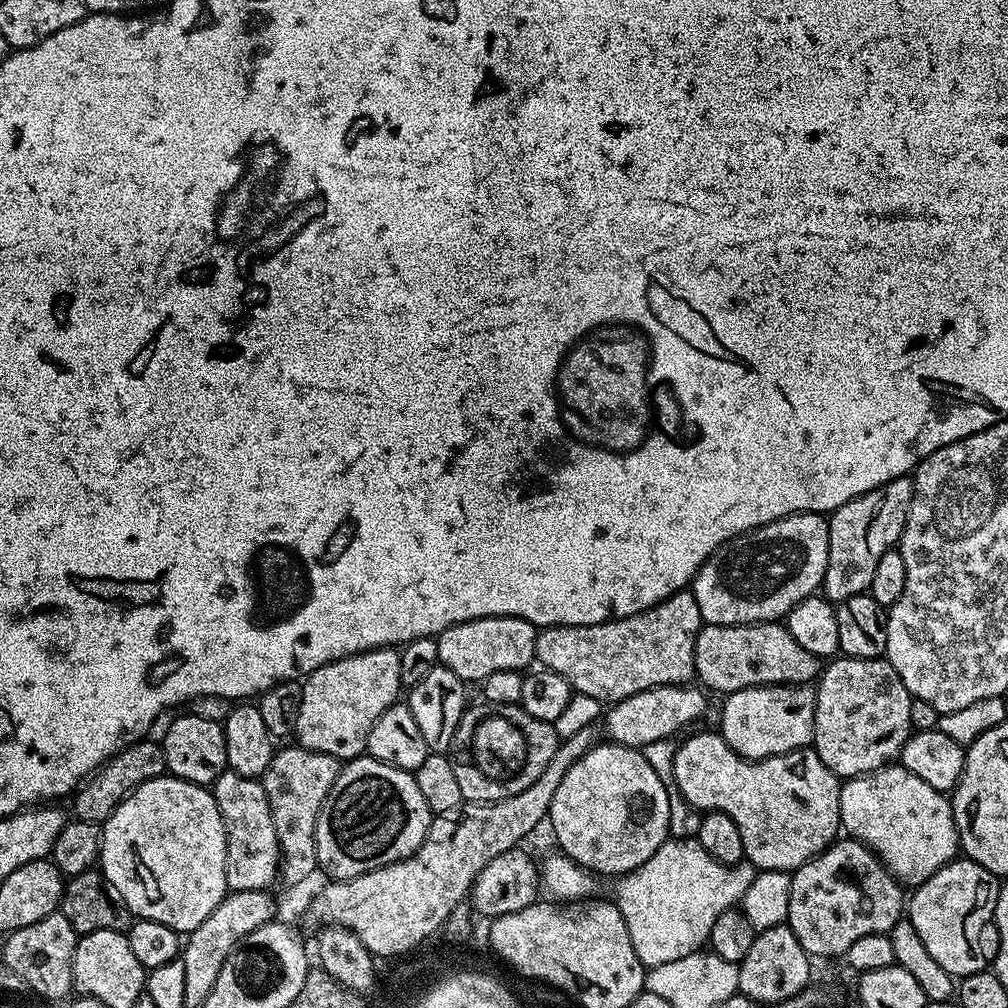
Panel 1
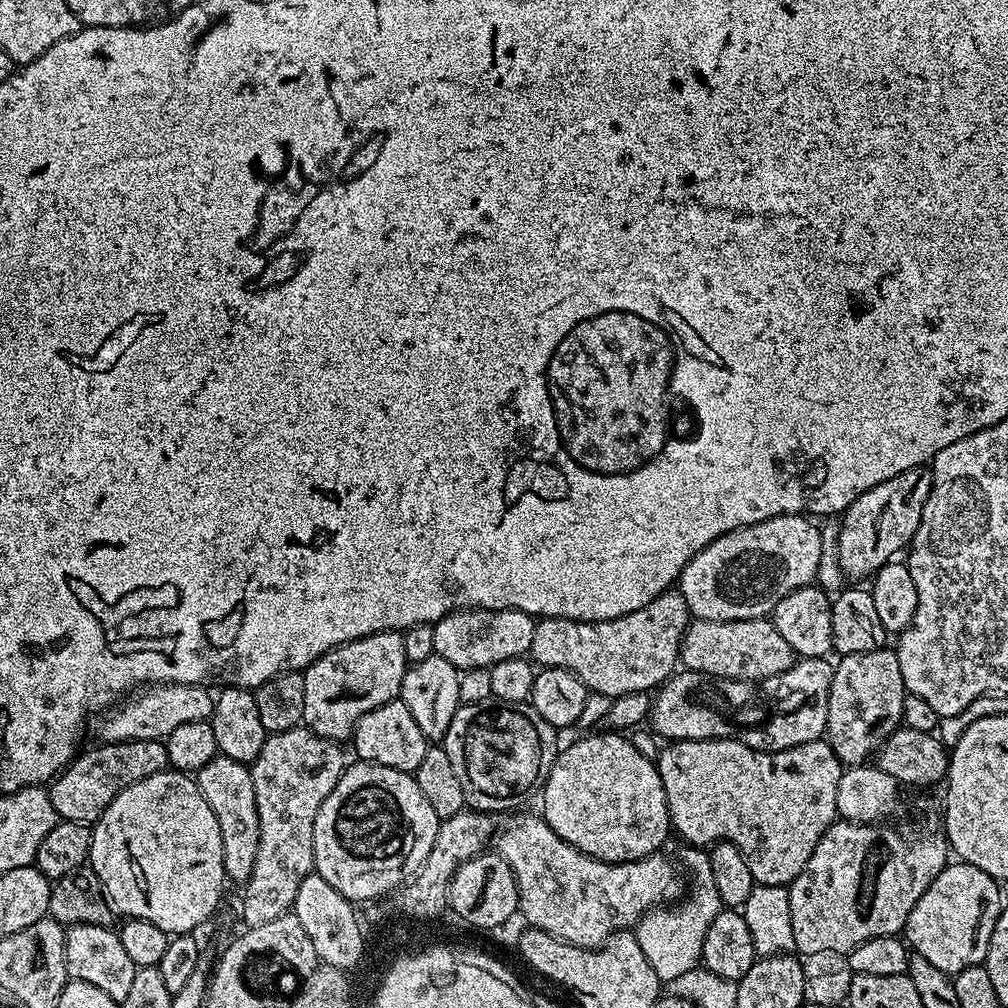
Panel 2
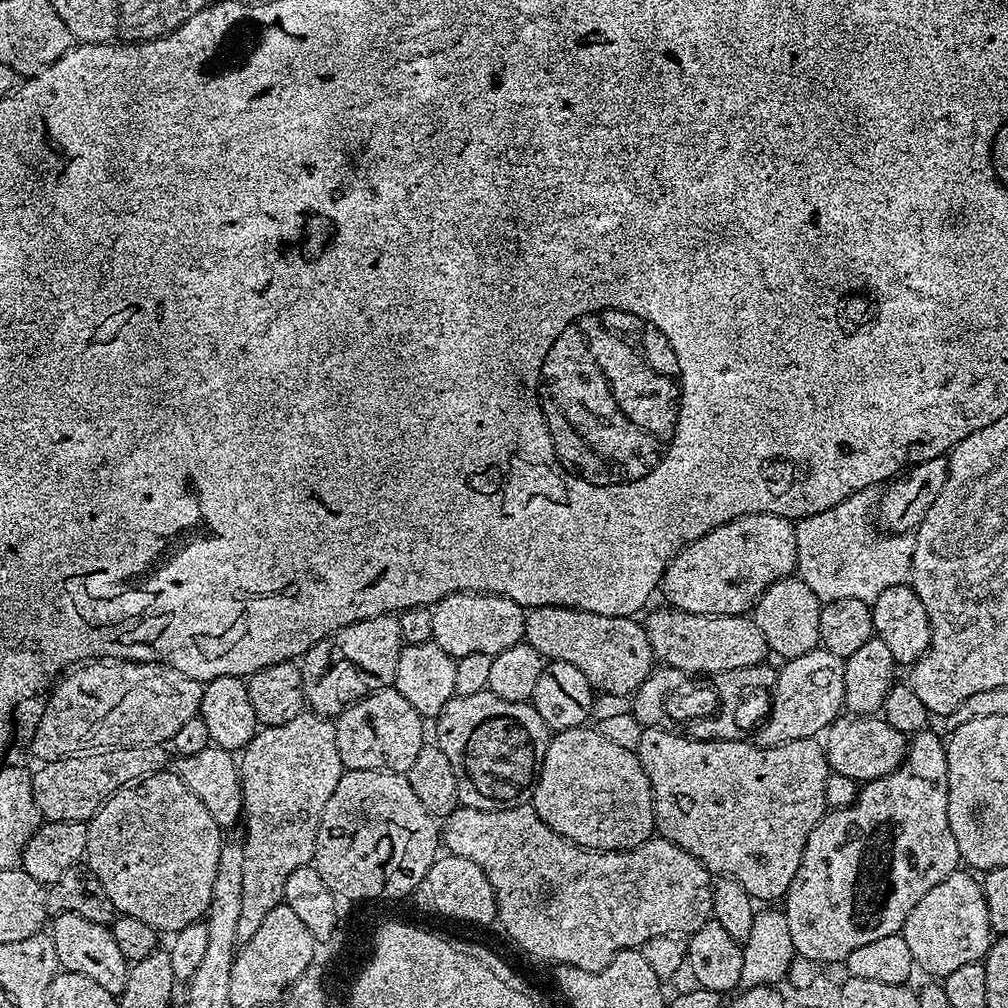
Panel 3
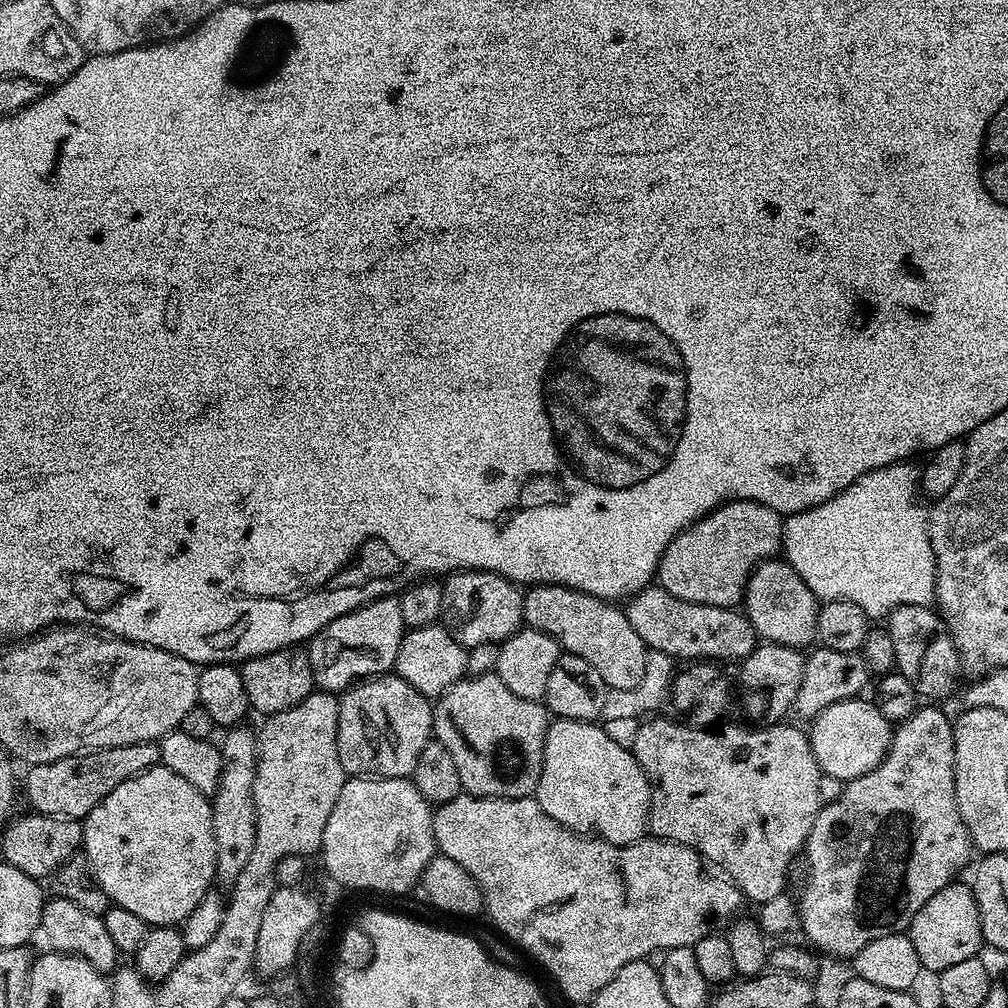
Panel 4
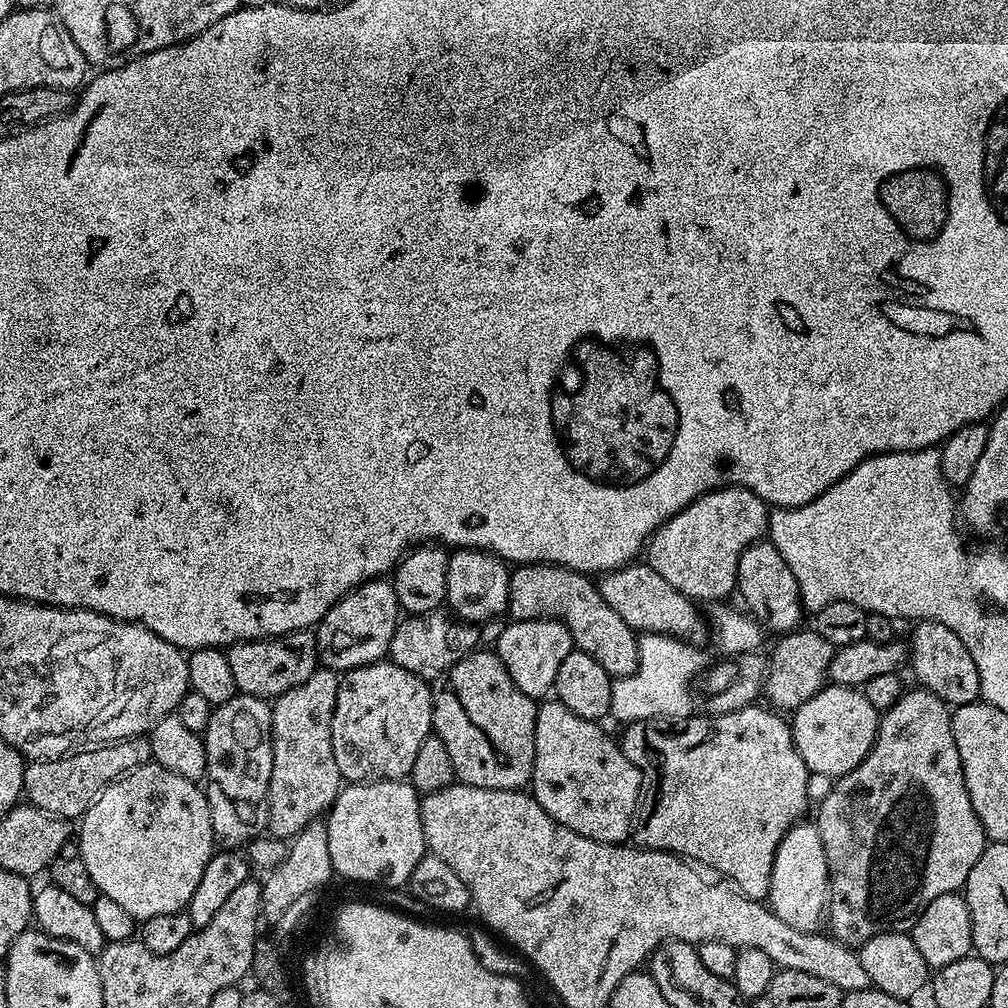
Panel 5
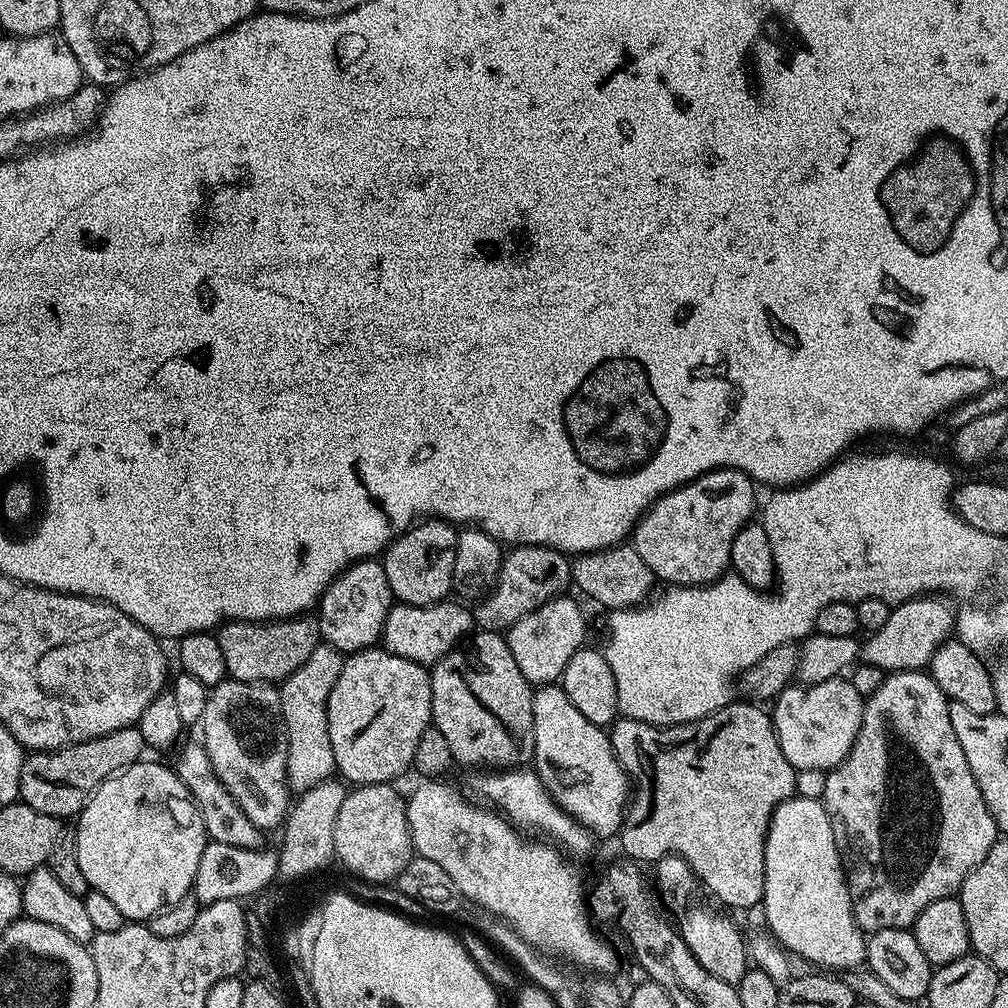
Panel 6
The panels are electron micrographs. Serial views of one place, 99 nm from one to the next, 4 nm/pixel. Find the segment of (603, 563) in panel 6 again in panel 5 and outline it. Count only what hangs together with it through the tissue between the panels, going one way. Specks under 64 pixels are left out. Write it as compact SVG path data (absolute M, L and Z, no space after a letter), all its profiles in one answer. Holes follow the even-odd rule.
M647 562L625 564L613 572L603 573L599 577L598 587L602 598L614 611L622 617L622 622L630 626L637 634L657 632L663 636L673 636L683 640L685 644L703 645L703 640L710 636L710 624L699 612L697 601L683 596L658 570L654 570Z

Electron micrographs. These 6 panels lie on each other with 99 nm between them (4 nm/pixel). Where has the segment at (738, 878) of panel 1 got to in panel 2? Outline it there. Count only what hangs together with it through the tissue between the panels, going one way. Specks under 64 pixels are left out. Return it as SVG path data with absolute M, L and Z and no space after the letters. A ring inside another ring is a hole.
M696 846L687 847L684 851L682 860L690 874L688 873L688 889L683 900L673 906L652 909L634 926L636 941L646 962L650 963L650 968L658 974L660 981L666 984L686 974L687 970L699 967L706 931L723 907L718 898L707 853Z

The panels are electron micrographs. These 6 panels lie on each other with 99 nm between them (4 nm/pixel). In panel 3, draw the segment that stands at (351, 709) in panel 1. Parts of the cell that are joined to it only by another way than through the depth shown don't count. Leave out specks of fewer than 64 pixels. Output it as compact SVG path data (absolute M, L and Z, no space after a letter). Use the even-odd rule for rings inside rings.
M395 615L359 620L322 638L299 661L307 707L320 716L335 718L363 696L393 687L398 654L404 646L402 626Z

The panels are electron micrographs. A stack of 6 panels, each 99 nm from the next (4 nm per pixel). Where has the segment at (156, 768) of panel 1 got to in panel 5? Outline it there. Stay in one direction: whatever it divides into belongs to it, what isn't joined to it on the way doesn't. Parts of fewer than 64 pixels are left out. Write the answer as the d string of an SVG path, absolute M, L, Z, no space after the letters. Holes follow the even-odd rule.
M147 735L131 736L111 744L88 746L67 756L58 756L55 760L34 760L24 769L23 795L27 803L46 810L51 816L80 818L100 797L103 788L151 760L152 747Z

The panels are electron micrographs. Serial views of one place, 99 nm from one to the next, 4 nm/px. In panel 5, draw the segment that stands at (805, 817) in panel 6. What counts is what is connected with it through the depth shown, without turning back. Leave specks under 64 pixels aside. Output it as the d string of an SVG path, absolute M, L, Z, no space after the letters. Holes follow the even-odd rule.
M797 822L785 834L778 850L774 854L774 866L770 874L770 890L766 900L774 914L786 922L786 926L794 926L794 930L814 932L821 927L826 916L828 906L828 867L826 866L826 852L822 850L822 840L818 834L815 823Z

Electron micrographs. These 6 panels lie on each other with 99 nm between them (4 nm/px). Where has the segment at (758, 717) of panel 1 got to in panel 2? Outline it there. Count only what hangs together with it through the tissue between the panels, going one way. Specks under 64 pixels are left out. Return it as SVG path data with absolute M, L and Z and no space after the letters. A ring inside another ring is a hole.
M809 656L797 659L790 670L763 681L762 688L772 700L788 700L785 712L776 712L761 728L748 728L742 733L746 746L759 752L781 752L806 742L821 739L826 733L826 710L828 709L828 687L832 681L833 665L827 659Z

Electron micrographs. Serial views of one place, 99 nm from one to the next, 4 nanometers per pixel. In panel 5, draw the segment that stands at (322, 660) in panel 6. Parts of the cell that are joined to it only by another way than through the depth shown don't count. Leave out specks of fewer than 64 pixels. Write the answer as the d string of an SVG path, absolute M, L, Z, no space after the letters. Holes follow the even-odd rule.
M320 666L302 686L286 690L286 694L272 704L274 770L270 770L267 826L271 835L291 838L308 824L317 823L341 790L340 771L338 762L334 762L332 745L332 719L339 685L340 676Z

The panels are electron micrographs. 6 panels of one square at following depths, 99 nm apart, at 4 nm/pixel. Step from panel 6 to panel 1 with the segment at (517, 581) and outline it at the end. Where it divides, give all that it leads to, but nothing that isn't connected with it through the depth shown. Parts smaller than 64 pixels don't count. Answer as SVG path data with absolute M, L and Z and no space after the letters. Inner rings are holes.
M685 590L675 592L661 604L621 620L607 620L601 624L586 626L558 624L555 628L540 628L536 634L536 660L541 669L562 674L562 678L566 678L566 682L572 687L573 693L580 695L581 692L592 700L615 702L658 686L687 685L696 675L694 642L701 627L698 602L692 591Z

